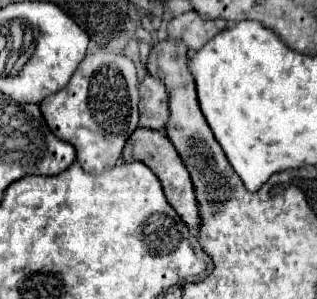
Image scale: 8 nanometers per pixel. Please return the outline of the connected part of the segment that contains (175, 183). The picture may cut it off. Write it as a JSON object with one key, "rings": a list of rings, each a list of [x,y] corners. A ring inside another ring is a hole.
{"rings":[[[136,128],[136,132],[128,138],[128,144],[124,146],[124,158],[126,158],[126,162],[132,162],[132,160],[144,162],[160,178],[170,206],[180,214],[180,218],[188,224],[188,228],[196,232],[200,226],[200,206],[196,204],[196,192],[192,188],[192,178],[190,178],[190,172],[184,168],[180,154],[176,152],[172,142],[168,140],[168,136],[158,130]]]}

